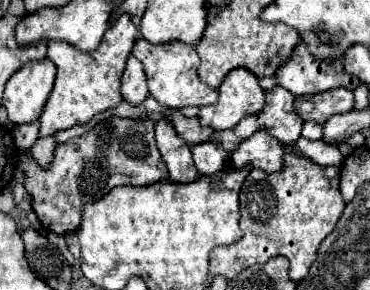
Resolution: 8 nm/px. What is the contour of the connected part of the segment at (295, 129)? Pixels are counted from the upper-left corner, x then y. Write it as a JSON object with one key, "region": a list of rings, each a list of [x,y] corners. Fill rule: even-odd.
{"region":[[[272,87],[266,91],[262,111],[244,117],[234,127],[234,133],[238,139],[248,139],[252,133],[264,129],[280,143],[294,145],[300,139],[302,125],[304,121],[294,113],[294,97],[282,87]]]}

